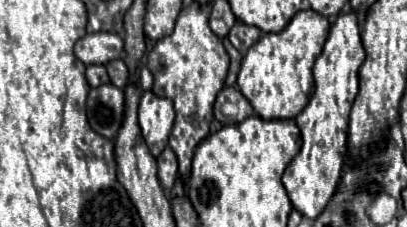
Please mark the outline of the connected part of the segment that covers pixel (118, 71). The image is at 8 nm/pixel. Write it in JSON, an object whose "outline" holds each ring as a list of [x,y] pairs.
{"outline":[[[123,60],[109,62],[109,64],[107,64],[107,72],[109,72],[111,82],[113,82],[117,88],[121,88],[121,90],[127,88],[127,84],[129,84],[129,68],[127,68],[127,64],[125,64]]]}

